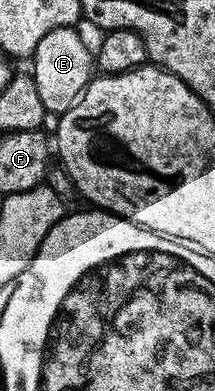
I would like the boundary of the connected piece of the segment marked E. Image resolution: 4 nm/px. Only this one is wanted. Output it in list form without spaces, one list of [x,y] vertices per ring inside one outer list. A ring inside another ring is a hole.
[[[63,25],[52,29],[42,38],[42,43],[30,58],[30,72],[34,83],[38,83],[38,95],[42,98],[45,113],[65,113],[74,107],[94,76],[94,53],[84,42],[79,28]]]

